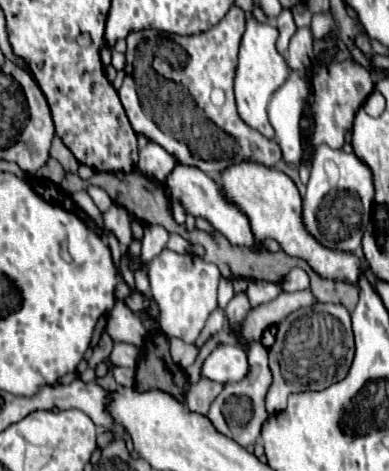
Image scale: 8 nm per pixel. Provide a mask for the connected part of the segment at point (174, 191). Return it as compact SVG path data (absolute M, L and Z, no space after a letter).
M176 164L174 170L166 176L164 186L166 186L168 198L178 200L186 214L192 214L194 218L198 216L206 218L220 234L224 234L230 242L238 246L250 246L250 248L256 246L250 234L250 222L246 222L246 218L242 218L242 214L238 214L238 210L234 210L234 206L230 206L226 198L222 198L222 194L218 194L218 184L210 176L206 176L200 168Z

